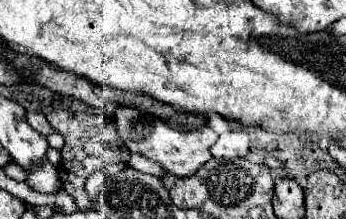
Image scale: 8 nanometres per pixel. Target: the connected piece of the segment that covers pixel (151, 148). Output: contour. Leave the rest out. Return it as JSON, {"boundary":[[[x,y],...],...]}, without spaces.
{"boundary":[[[118,107],[114,113],[114,125],[116,125],[120,139],[132,153],[138,153],[152,161],[158,161],[168,173],[178,175],[178,177],[190,177],[192,173],[196,173],[212,157],[210,147],[218,139],[218,135],[214,133],[210,123],[200,125],[198,129],[180,131],[180,129],[170,127],[164,119],[144,117],[142,111],[138,111],[134,107]]]}

